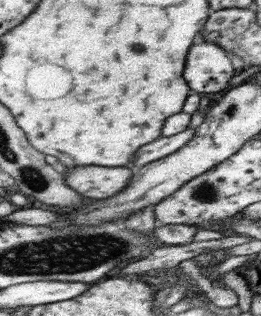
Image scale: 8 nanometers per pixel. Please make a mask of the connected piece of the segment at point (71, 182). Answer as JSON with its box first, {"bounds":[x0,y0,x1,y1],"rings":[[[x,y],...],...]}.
{"bounds":[63,167,134,199],"rings":[[[79,167],[77,171],[63,173],[65,183],[83,197],[91,199],[108,199],[119,193],[134,170],[129,167]]]}

